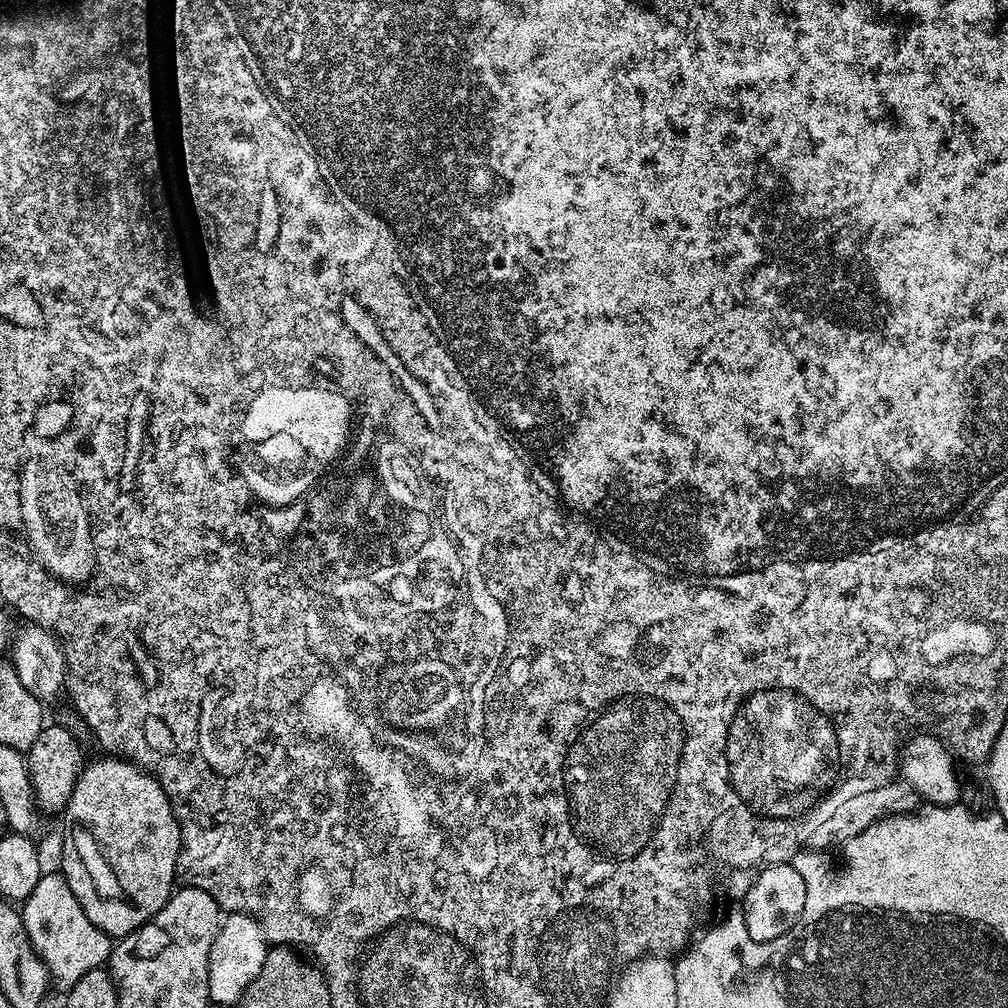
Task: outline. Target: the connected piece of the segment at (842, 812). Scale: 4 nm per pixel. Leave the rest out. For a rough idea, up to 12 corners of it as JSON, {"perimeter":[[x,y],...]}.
{"perimeter":[[896,778],[880,789],[825,798],[807,847],[827,850],[922,797]]}

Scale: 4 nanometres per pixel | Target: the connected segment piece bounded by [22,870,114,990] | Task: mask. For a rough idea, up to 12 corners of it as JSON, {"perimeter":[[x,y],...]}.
{"perimeter":[[59,871],[22,915],[51,979],[72,988],[109,963],[113,937],[86,918]]}

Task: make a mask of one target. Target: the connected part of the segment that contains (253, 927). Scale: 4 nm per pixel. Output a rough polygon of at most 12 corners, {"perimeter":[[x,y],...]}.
{"perimeter":[[244,912],[221,919],[210,948],[211,1003],[239,1005],[270,941]]}

